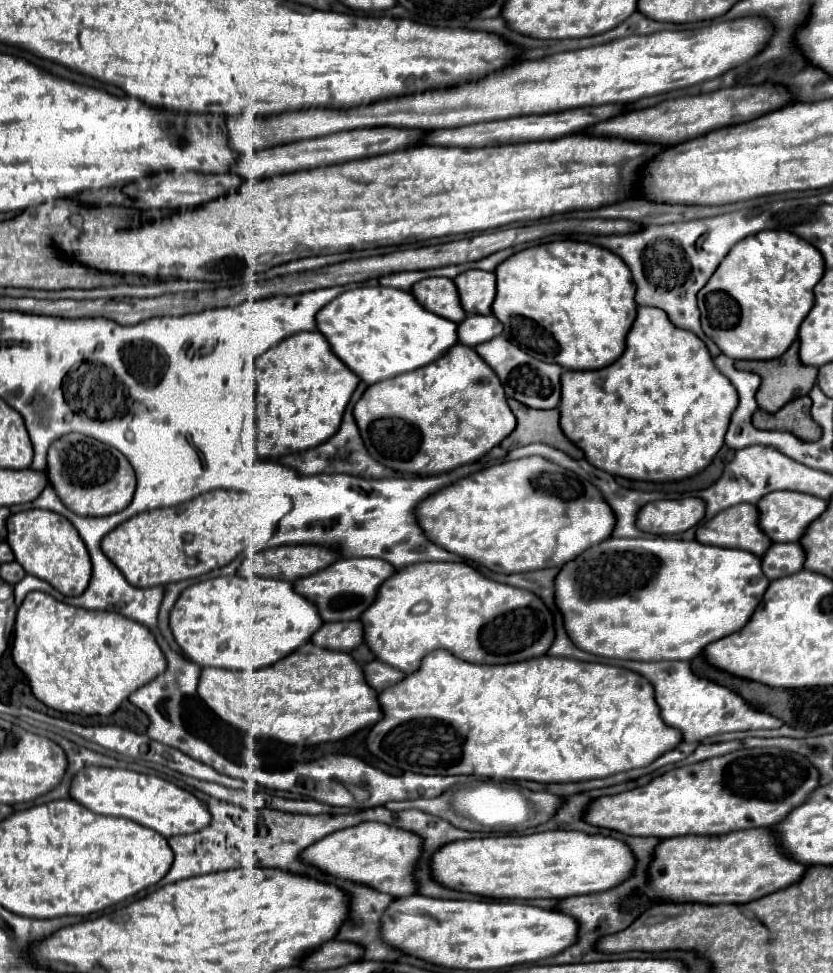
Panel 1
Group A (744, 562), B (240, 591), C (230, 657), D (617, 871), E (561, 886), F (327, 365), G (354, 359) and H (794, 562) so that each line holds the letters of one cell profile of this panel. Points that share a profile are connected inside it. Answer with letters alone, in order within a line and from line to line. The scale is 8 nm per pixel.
A
B C
D E
F
G
H

